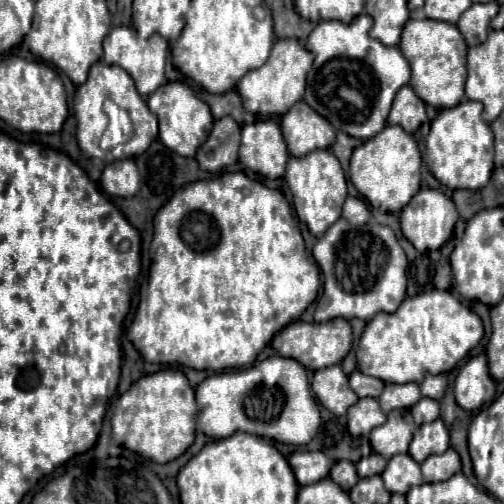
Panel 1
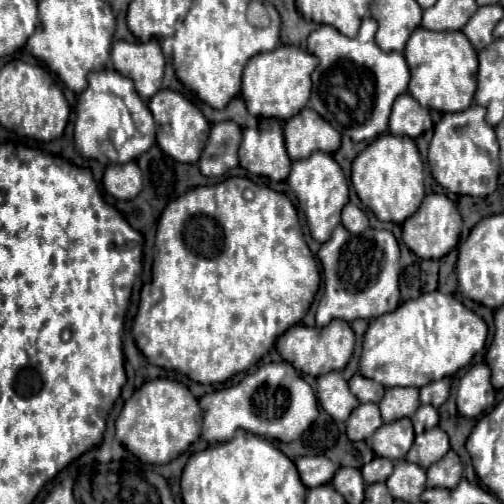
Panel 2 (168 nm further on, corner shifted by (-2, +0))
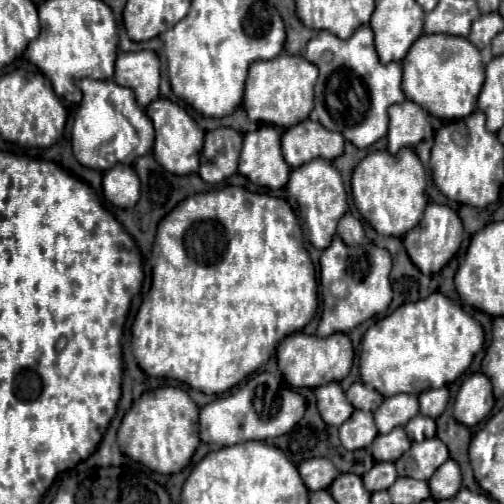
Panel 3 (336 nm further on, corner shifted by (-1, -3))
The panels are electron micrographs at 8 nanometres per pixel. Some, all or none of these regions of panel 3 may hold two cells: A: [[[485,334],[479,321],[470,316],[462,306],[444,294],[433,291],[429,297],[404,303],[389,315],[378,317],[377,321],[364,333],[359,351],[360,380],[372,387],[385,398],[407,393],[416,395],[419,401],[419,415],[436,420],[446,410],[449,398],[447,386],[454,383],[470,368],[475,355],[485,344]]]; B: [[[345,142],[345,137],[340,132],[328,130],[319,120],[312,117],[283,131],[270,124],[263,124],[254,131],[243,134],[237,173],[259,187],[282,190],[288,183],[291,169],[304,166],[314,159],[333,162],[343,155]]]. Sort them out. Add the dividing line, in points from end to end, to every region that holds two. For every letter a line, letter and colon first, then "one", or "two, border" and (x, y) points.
A: two, border (446, 386), (428, 388), (417, 396)
B: two, border (281, 131), (280, 150), (284, 161), (291, 168)

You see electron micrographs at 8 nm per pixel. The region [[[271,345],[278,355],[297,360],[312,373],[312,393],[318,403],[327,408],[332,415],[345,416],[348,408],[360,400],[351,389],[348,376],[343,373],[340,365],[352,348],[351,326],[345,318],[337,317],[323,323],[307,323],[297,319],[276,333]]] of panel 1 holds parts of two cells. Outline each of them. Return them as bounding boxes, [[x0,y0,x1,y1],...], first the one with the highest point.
[[272,317,352,373],[310,365,360,417]]

